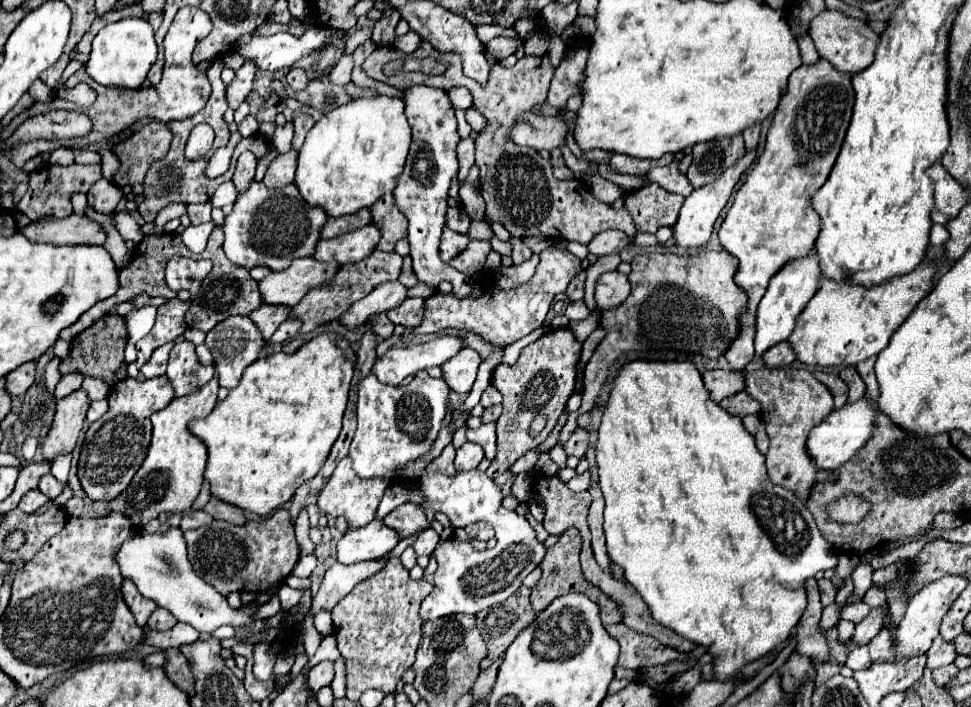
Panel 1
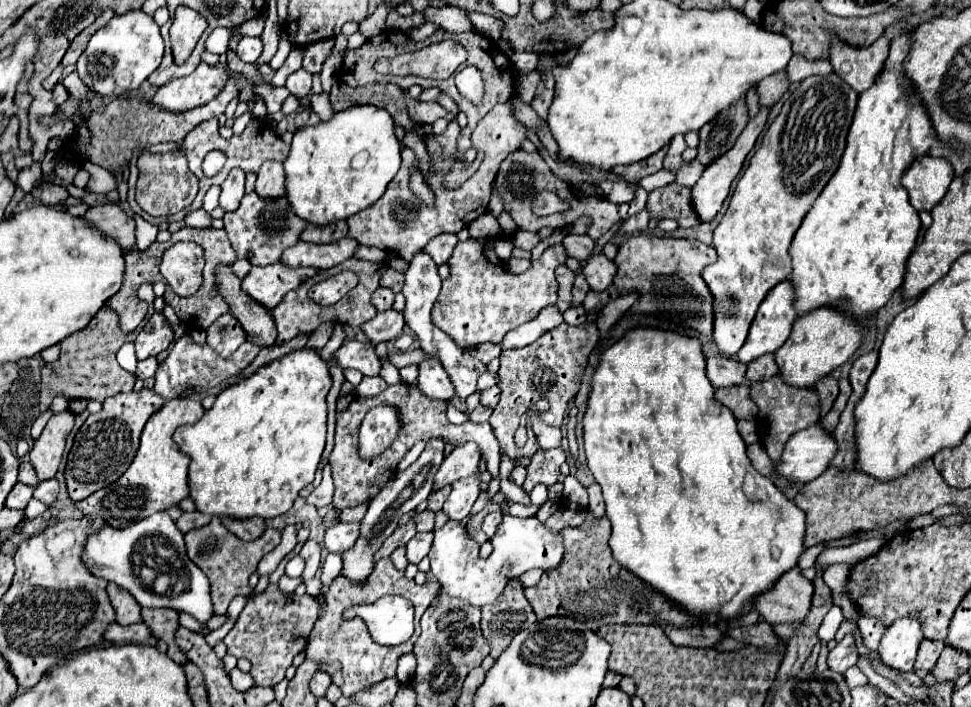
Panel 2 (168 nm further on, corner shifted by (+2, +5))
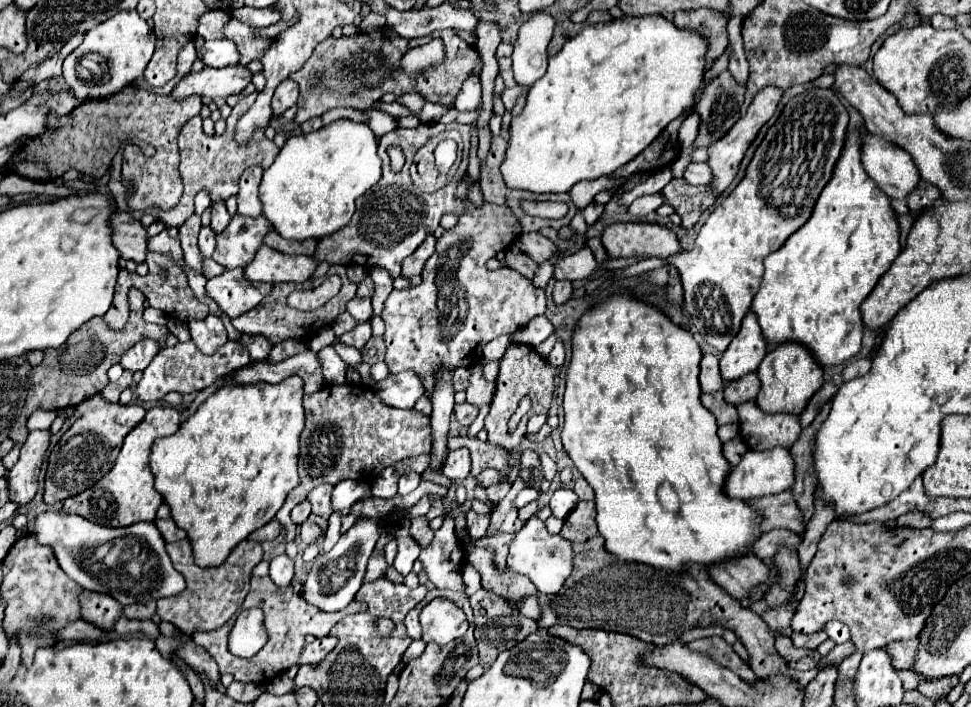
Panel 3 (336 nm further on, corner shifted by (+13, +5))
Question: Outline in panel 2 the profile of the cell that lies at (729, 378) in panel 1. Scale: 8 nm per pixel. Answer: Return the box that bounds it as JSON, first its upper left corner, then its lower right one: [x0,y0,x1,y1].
[707,355,747,389]

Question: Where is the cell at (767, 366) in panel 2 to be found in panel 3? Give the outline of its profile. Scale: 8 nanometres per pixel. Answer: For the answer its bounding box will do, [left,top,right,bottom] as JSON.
[724,373,760,405]

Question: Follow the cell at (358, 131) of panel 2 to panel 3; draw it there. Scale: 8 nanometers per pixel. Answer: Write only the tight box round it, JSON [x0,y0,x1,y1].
[260,119,382,241]

